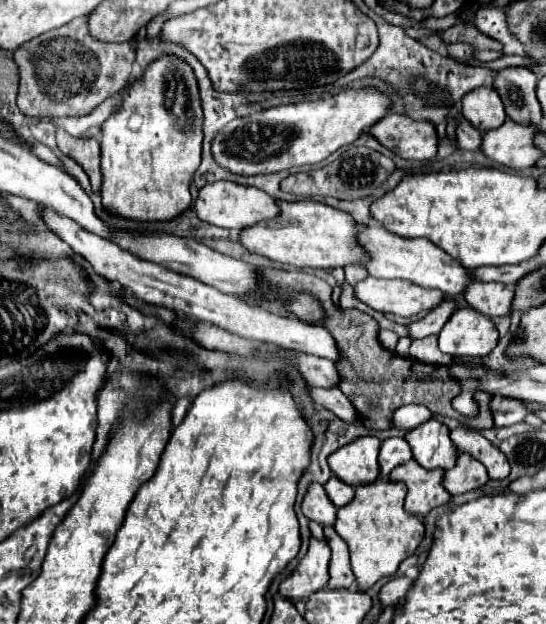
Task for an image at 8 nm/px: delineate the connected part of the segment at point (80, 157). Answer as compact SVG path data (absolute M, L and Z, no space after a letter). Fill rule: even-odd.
M58 128L58 148L64 156L72 158L74 162L78 162L84 172L90 178L92 184L92 192L100 192L100 184L102 184L102 172L100 172L100 146L98 142L92 140L82 140L82 138L74 138L70 134L66 134L62 128Z

